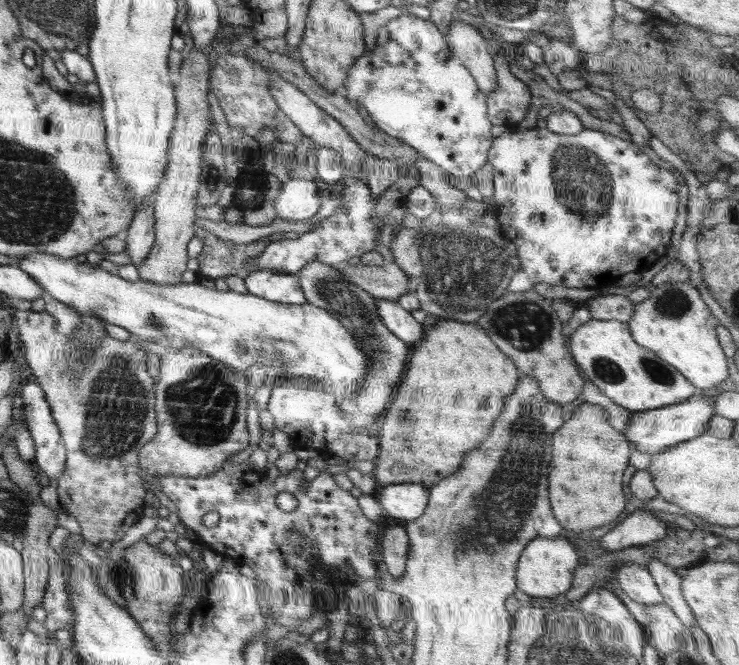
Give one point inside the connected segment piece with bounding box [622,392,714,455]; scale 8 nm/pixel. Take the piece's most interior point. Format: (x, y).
(653, 431)

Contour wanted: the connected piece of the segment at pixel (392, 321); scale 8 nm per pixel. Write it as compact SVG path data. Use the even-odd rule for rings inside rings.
M378 299L376 304L382 323L400 340L416 344L425 336L422 332L423 324L416 322L412 312L401 308L396 301Z

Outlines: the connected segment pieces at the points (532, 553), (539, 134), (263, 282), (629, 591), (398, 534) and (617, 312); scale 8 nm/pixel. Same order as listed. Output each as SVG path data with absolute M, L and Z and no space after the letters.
M565 535L554 538L536 538L526 544L521 552L516 569L516 586L533 598L553 600L568 592L578 566L582 564L574 546Z
M538 126L522 132L512 129L493 140L487 160L492 163L494 192L491 198L494 200L493 206L498 214L500 234L516 245L517 258L522 266L512 276L507 292L528 291L533 289L535 284L541 282L548 285L561 285L566 288L601 289L608 283L615 283L617 278L630 272L650 274L656 267L673 256L670 238L679 214L679 184L672 172L652 162L648 155L632 141L623 140L622 137L612 136L594 129L582 129L579 133L571 135L556 134L547 128Z
M258 270L245 279L248 293L277 303L304 304L299 278L291 273Z
M622 562L618 568L614 568L614 577L628 598L640 604L663 603L663 596L646 567Z
M400 526L386 530L382 539L381 557L386 564L388 574L392 578L400 578L406 568L407 552L409 549L408 533Z
M601 294L590 300L587 310L595 320L618 320L628 323L635 310L635 304L623 295Z

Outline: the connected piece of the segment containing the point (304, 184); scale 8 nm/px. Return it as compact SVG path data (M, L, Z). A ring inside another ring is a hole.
M299 175L282 184L274 201L276 216L290 221L312 219L320 209L321 198L316 182L308 176Z

